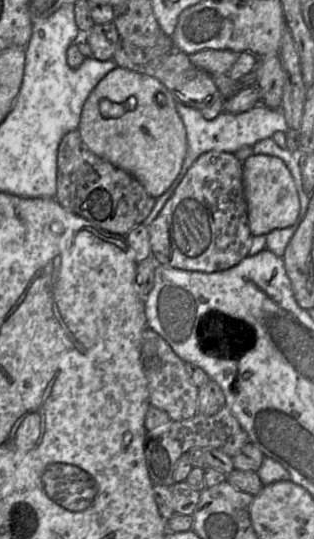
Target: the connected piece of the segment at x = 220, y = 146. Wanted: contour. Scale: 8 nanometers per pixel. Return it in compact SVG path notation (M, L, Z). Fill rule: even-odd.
M180 102L176 103L176 108L186 128L187 153L178 176L169 187L169 189L161 196L156 198L156 202L150 214L142 222L147 227L149 227L149 225L162 210L165 203L173 195L176 187L182 181L188 169L203 153L209 151L224 151L235 153L244 146L253 147L257 142L270 137L272 137L272 139L278 144L279 147L282 149L287 149L285 132L289 130L289 127L281 109L272 110L263 104L257 104L255 107L246 112L229 113L223 111L216 118L208 120L201 114L199 109L186 106Z

